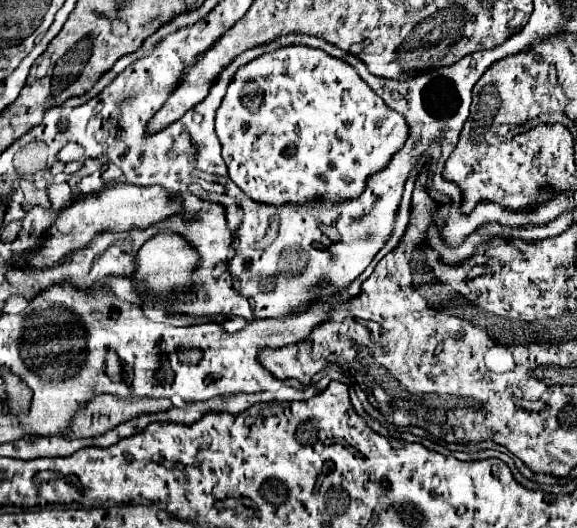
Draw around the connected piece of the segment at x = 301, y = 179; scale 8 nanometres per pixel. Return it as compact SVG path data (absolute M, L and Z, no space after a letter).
M287 46L255 58L235 74L217 110L215 132L223 146L221 156L229 168L229 178L251 200L271 206L303 206L315 200L337 204L359 198L367 180L405 146L409 124L403 114L389 110L347 62L309 46Z

